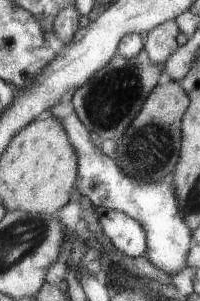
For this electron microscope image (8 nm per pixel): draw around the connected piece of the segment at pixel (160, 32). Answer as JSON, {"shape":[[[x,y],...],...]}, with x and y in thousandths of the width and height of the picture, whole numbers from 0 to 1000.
{"shape":[[[845,63],[740,110],[720,163],[745,176],[775,213],[820,213],[880,166],[895,166],[885,120],[905,113],[885,66]]]}

